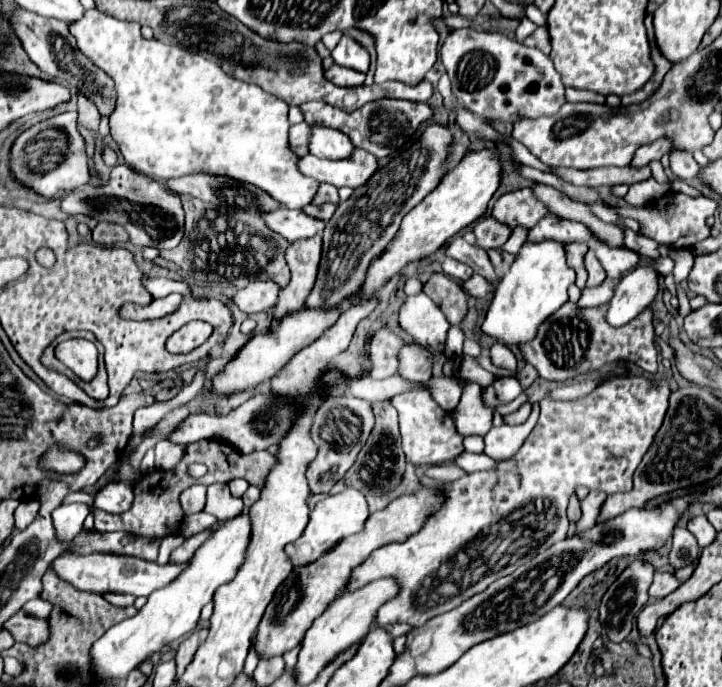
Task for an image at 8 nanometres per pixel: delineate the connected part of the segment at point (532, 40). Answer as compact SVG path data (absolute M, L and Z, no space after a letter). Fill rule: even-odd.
M542 26L538 28L534 34L530 34L522 44L526 46L536 46L538 50L542 50L544 54L550 54L550 38L548 38L548 30Z

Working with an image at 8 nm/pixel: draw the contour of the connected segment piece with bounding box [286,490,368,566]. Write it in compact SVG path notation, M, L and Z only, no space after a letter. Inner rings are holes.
M344 490L340 494L320 500L314 506L314 510L310 512L310 522L308 522L304 534L298 538L298 542L294 542L286 548L288 556L292 558L292 564L304 566L304 564L314 562L316 558L320 558L322 554L332 550L332 546L336 546L336 542L340 542L340 538L360 532L364 528L366 518L368 518L368 504L366 504L366 498L358 490Z

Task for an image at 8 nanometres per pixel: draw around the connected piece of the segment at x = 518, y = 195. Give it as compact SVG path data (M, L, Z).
M520 188L500 196L492 208L492 216L510 228L532 228L550 210L534 196L532 188Z

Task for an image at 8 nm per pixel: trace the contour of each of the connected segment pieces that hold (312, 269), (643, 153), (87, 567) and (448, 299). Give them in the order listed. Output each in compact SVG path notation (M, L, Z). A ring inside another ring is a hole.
M312 236L306 240L296 240L288 246L286 262L292 272L290 284L280 290L280 298L274 308L274 320L284 318L284 314L292 314L292 310L300 310L306 296L312 290L312 284L316 280L318 264L322 254L322 238Z
M660 138L656 142L644 144L640 150L636 150L634 158L632 158L632 166L646 166L652 160L660 160L664 154L668 154L672 150L672 140L668 138Z
M66 552L66 554L60 554L58 558L54 558L50 568L54 570L56 576L60 576L64 582L68 582L70 586L74 586L76 590L82 590L82 592L96 592L96 594L122 592L122 594L132 594L132 596L150 596L154 590L160 590L166 584L170 584L184 570L184 564L158 566L156 562L140 560L134 556L104 554L104 552L78 556L78 554Z
M432 274L424 282L424 292L440 306L450 324L460 324L468 312L468 298L460 284L446 274Z

